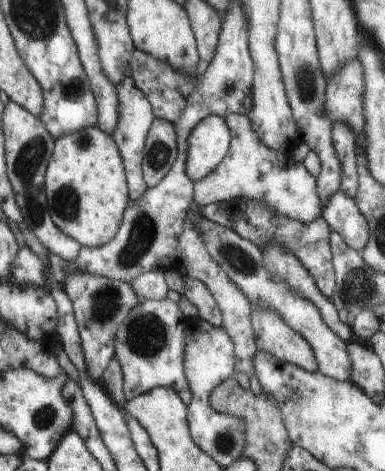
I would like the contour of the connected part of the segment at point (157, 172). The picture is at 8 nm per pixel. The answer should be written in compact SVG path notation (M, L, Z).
M156 118L148 132L142 156L142 172L148 190L156 188L164 176L172 170L174 162L178 160L178 132L176 124L164 122Z

